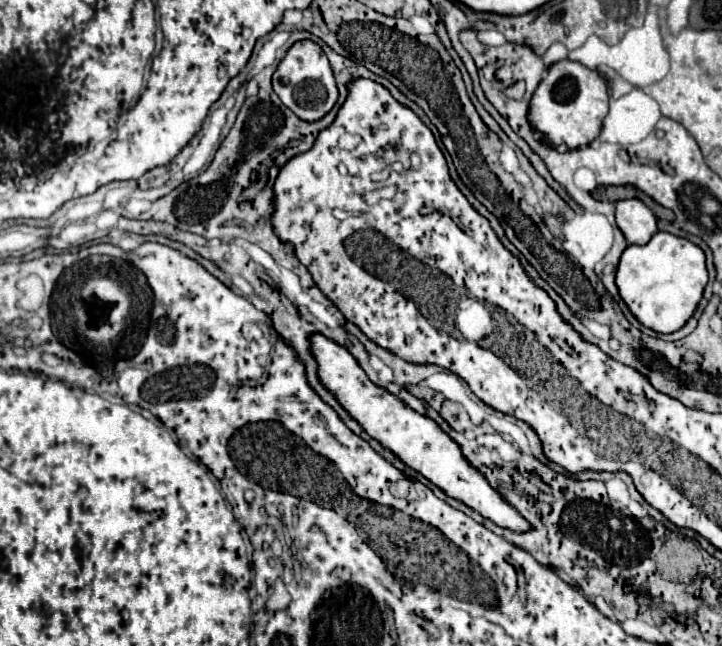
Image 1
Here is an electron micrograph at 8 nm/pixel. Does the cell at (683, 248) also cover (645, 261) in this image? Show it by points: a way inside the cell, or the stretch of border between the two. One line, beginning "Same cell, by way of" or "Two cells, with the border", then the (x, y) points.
Same cell, by way of (684, 253)

